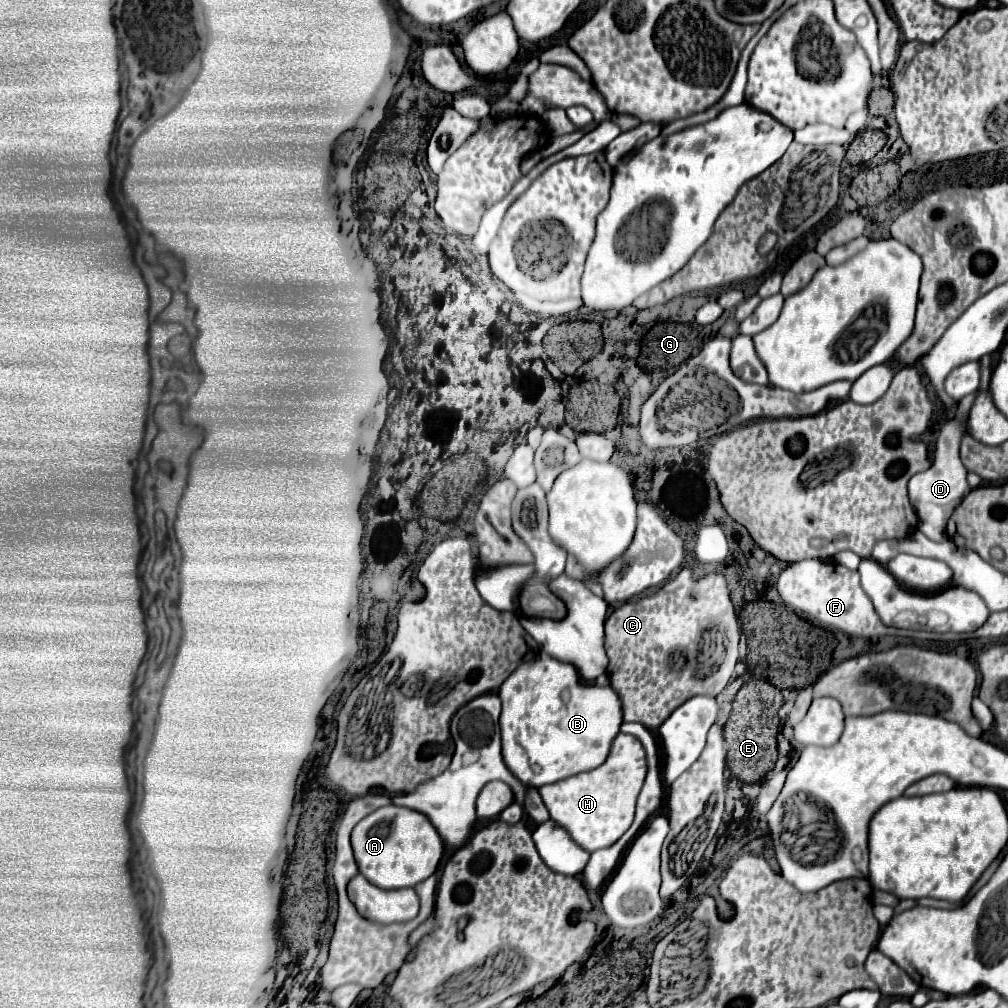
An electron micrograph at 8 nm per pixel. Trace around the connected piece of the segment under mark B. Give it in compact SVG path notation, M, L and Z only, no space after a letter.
M548 654L520 664L500 686L498 696L502 700L500 732L502 732L502 756L508 770L528 786L544 786L564 780L572 774L598 768L610 754L614 738L622 726L622 702L612 686L598 686L580 682L576 668L558 662Z

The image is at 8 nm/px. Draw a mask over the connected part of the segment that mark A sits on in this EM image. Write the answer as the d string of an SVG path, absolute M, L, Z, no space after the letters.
M384 806L362 818L352 830L352 848L360 874L382 890L416 886L436 872L444 854L444 844L432 822L402 806Z

